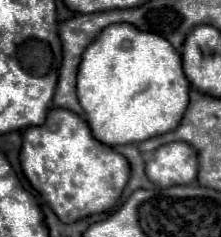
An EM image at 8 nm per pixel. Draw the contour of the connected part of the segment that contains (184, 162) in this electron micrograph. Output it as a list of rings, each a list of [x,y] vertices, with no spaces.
[[[166,143],[146,163],[148,179],[158,187],[188,185],[196,179],[198,157],[188,143]]]

